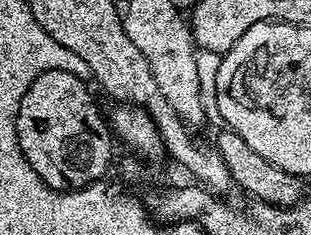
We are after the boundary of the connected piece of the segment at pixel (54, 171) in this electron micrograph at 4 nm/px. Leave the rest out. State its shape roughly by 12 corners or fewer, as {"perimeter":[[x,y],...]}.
{"perimeter":[[41,74],[17,142],[48,187],[102,181],[113,133],[85,81]]}

